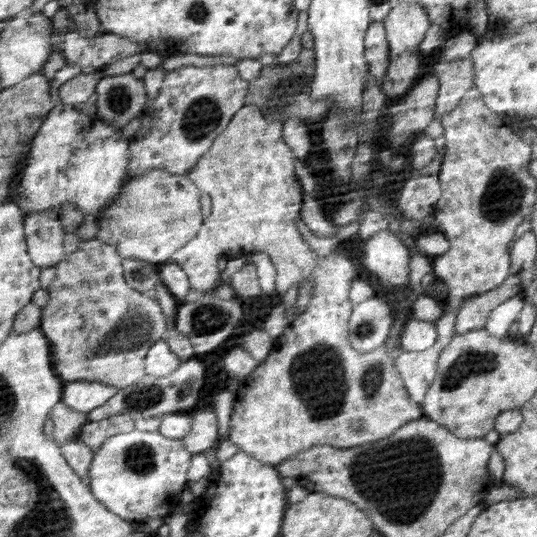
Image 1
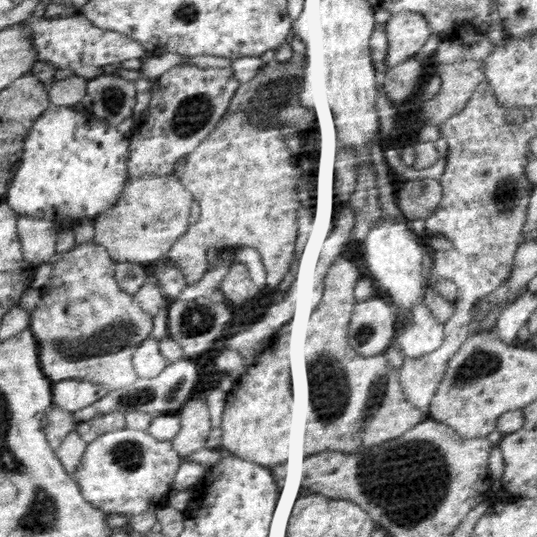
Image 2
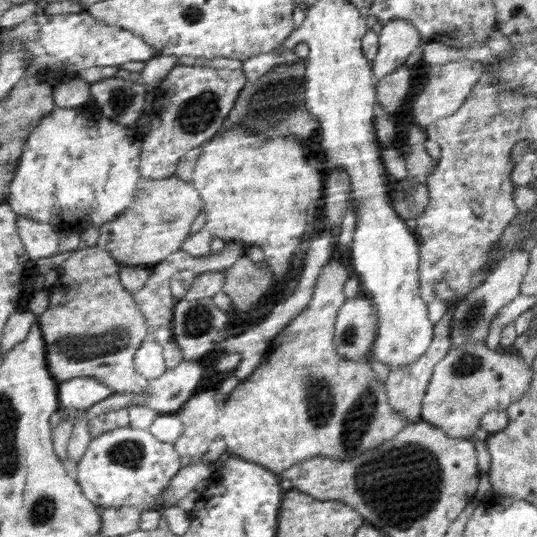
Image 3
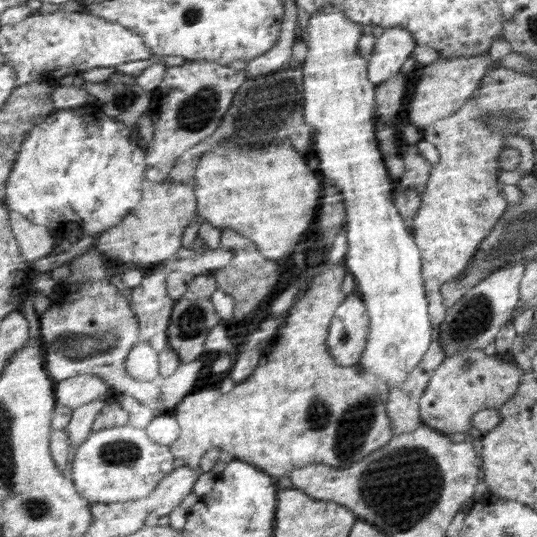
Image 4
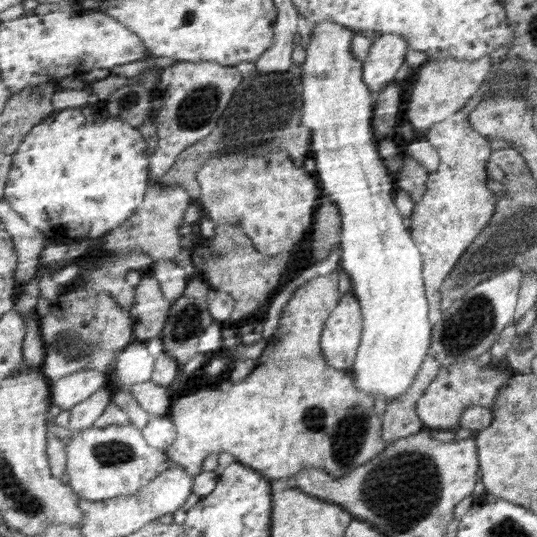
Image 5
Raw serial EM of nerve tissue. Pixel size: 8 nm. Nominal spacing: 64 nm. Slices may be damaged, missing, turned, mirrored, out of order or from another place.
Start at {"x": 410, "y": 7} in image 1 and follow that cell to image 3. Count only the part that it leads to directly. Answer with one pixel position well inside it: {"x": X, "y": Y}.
{"x": 397, "y": 40}

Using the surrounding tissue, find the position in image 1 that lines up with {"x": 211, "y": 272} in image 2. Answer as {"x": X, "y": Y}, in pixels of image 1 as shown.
{"x": 219, "y": 272}

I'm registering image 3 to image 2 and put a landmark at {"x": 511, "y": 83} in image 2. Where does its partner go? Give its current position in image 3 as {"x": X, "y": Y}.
{"x": 505, "y": 83}

